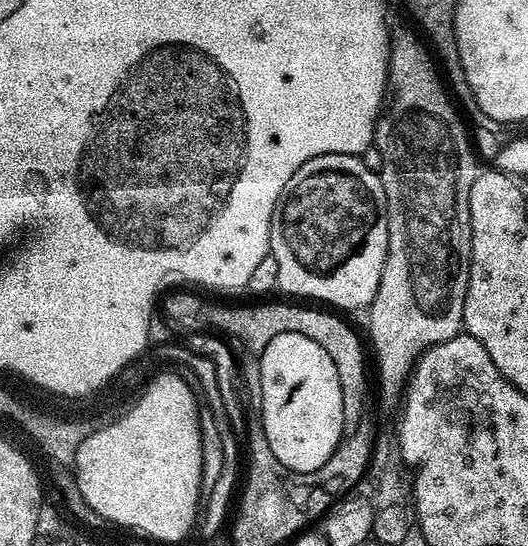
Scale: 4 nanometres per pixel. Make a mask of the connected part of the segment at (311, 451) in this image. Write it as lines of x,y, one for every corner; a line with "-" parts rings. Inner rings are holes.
284,333
271,338
258,363
262,382
260,417
274,458
292,474
320,471
336,453
346,432
342,386
330,355
312,338

